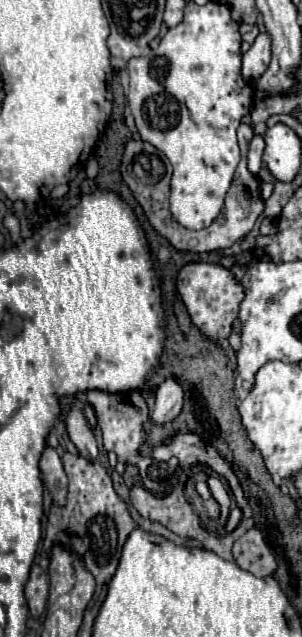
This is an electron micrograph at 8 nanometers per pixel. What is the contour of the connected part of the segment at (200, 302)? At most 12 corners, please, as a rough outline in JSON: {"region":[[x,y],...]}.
{"region":[[186,264],[176,280],[192,322],[228,338],[242,286],[232,272]]}

